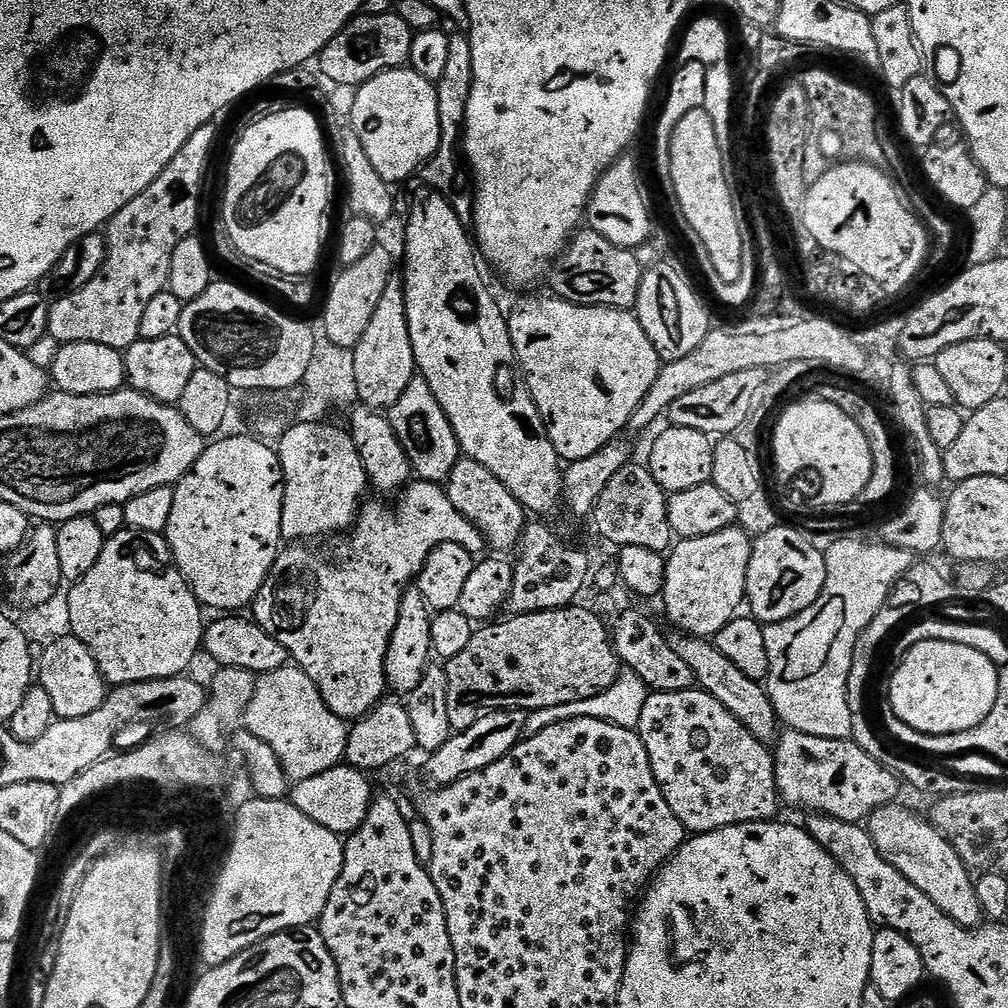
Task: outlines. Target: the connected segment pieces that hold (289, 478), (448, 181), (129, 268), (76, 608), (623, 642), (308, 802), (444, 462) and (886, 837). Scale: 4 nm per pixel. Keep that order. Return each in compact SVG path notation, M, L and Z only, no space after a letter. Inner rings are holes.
M296 422L293 428L283 429L278 451L284 471L281 537L288 542L316 542L312 540L328 536L331 532L347 533L356 523L365 499L364 491L370 488L351 431L344 429L343 432L332 422Z
M449 35L449 53L445 72L436 84L438 94L438 120L440 122L440 145L431 160L420 169L419 179L424 179L429 189L451 193L451 188L460 180L460 164L462 168L462 152L458 145L462 140L464 119L466 118L466 102L470 98L470 90L474 82L474 58L470 54L470 42L467 35Z
M215 123L202 126L190 137L190 142L174 154L174 162L138 194L114 218L106 225L106 239L108 241L108 253L106 262L102 262L102 270L82 286L82 290L74 290L65 296L55 297L51 301L50 322L48 323L48 335L55 338L60 344L70 342L98 342L98 346L110 346L127 350L135 340L140 339L142 330L142 317L146 306L159 292L165 291L170 278L170 262L174 262L174 250L178 242L182 242L187 236L197 231L196 223L200 220L200 195L204 192L204 175L208 172L208 163L212 160L212 147L216 144Z
M125 526L120 532L107 537L102 554L98 554L98 562L94 562L90 574L86 574L86 578L77 580L71 585L69 606L71 635L78 637L86 646L86 650L90 650L90 654L94 654L94 662L98 662L100 673L109 685L119 686L121 684L133 684L134 682L146 682L147 680L161 680L171 676L182 676L189 671L188 667L195 662L196 655L201 655L206 627L206 619L204 620L203 616L205 613L202 611L200 601L196 599L195 594L190 590L190 586L184 581L183 574L176 569L176 563L172 560L172 549L168 547L167 539L161 533L134 530Z
M628 610L622 613L612 624L612 637L616 654L621 663L640 678L651 691L662 693L688 692L695 687L693 671L674 650L669 641L666 641L657 624L646 615Z
M339 764L323 774L295 781L289 789L288 801L314 822L339 836L356 831L366 818L374 799L374 791L363 771L347 764Z
M419 374L413 376L410 386L402 390L402 398L394 402L387 417L394 434L398 434L398 442L402 442L402 450L406 450L406 458L412 464L413 473L421 480L443 485L462 458L462 453L458 438L450 426L450 418L446 418L442 406L438 406L438 398L434 398L430 382L426 382L426 378Z
M893 802L874 809L867 818L866 827L878 854L886 858L894 870L910 878L910 882L914 882L914 886L918 886L942 914L954 918L954 922L964 928L976 928L981 923L973 873L962 862L952 843L927 819L919 820L900 802Z

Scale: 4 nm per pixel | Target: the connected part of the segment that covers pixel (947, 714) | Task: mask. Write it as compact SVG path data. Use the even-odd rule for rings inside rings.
M941 639L918 642L891 675L890 710L906 722L906 726L927 736L945 736L978 726L978 722L994 710L994 698L998 698L1000 685L1000 668L985 654Z

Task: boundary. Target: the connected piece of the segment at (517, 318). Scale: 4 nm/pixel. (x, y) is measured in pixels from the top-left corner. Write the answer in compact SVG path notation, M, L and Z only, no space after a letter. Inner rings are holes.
M548 296L542 297L541 300L524 300L513 312L509 311L507 313L508 329L510 330L512 345L516 351L516 362L519 364L521 372L524 373L524 380L527 382L530 394L538 406L538 414L542 414L550 442L554 442L554 450L560 455L561 461L571 462L590 458L590 454L602 450L602 446L613 443L619 437L616 435L627 429L628 420L634 414L634 410L640 405L642 398L646 398L650 386L654 386L654 378L658 378L662 361L659 354L656 353L656 348L650 342L646 330L642 330L639 320L631 311L623 308L595 308L585 304L572 304L569 300Z

